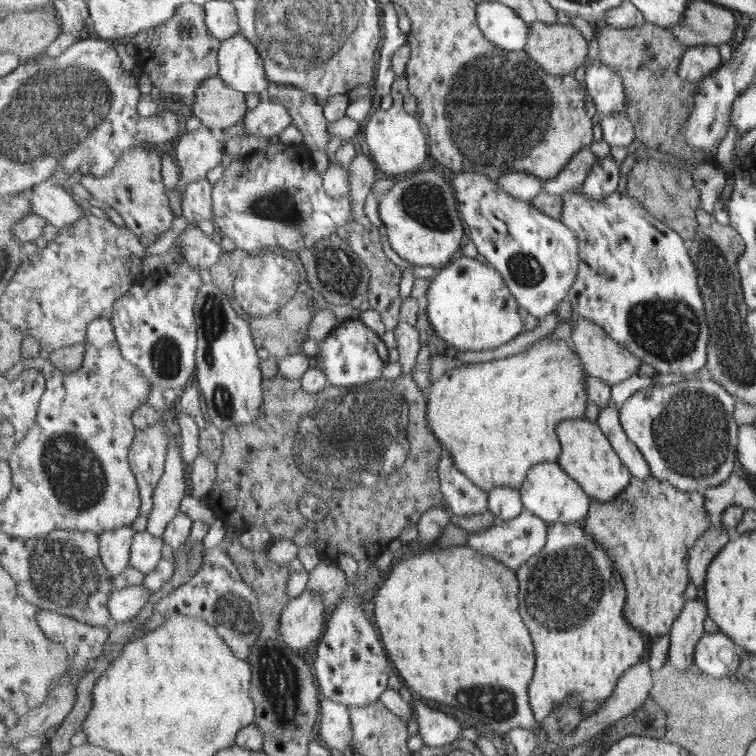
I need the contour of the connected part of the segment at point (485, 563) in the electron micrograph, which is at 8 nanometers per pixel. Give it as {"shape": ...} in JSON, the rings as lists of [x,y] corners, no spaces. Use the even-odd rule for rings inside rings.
{"shape":[[[461,545],[450,547],[449,550],[431,552],[431,554],[427,554],[427,558],[425,556],[409,558],[409,560],[401,562],[399,566],[395,566],[395,570],[390,574],[387,582],[384,580],[385,586],[381,585],[374,596],[374,622],[379,634],[381,634],[382,641],[385,643],[385,650],[388,650],[389,658],[393,662],[397,675],[401,674],[400,679],[411,693],[421,700],[429,698],[429,700],[450,705],[462,713],[465,723],[473,728],[477,734],[485,733],[496,736],[500,741],[504,740],[506,732],[514,728],[539,729],[539,721],[536,719],[529,696],[529,687],[536,672],[536,646],[529,627],[519,614],[520,582],[516,570],[509,568],[489,554]]]}

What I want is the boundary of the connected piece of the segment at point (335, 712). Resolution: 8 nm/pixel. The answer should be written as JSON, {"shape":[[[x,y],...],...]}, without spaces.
{"shape":[[[325,698],[322,699],[321,706],[319,732],[323,744],[341,752],[349,749],[354,739],[350,707]]]}

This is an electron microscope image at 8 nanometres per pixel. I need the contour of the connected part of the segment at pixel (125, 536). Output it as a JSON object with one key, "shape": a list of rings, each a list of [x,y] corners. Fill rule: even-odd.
{"shape":[[[125,525],[100,535],[100,556],[113,578],[130,566],[133,539],[137,533],[133,526]]]}

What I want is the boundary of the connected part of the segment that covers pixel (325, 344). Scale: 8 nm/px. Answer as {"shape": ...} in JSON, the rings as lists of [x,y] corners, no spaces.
{"shape":[[[349,319],[338,325],[330,333],[331,336],[321,342],[321,350],[315,355],[321,369],[327,375],[329,385],[338,388],[356,388],[381,380],[389,360],[389,348],[385,346],[385,342],[360,319]]]}

